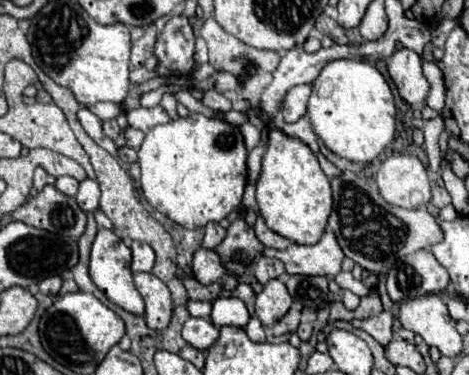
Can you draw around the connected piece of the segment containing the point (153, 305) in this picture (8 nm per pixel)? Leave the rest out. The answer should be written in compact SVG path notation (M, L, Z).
M135 273L135 287L145 301L145 321L149 329L165 329L173 315L173 301L167 285L153 273Z

